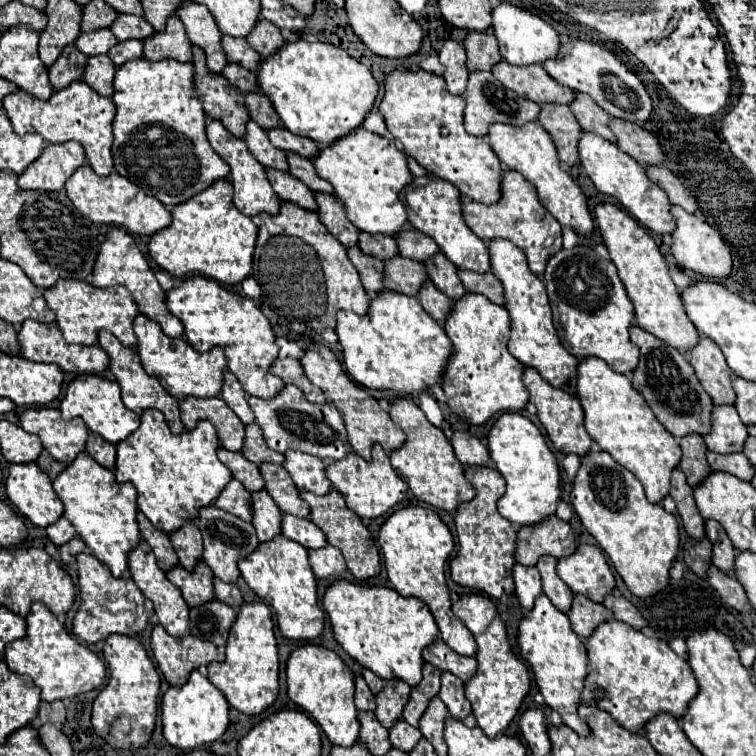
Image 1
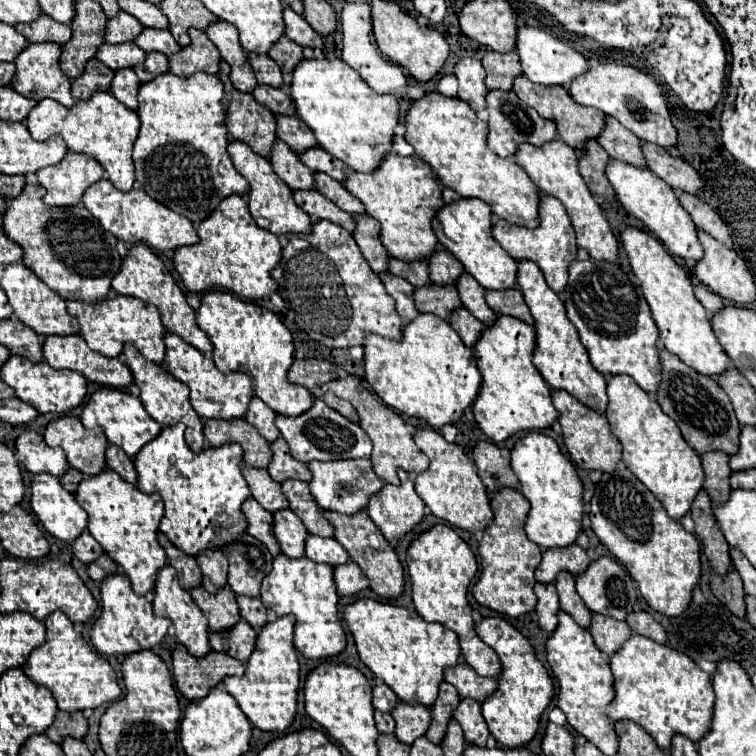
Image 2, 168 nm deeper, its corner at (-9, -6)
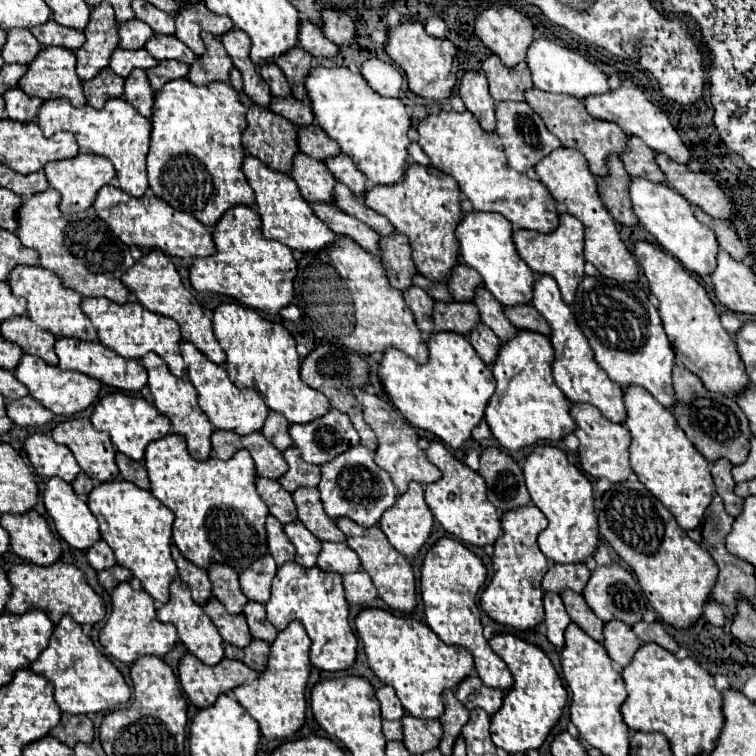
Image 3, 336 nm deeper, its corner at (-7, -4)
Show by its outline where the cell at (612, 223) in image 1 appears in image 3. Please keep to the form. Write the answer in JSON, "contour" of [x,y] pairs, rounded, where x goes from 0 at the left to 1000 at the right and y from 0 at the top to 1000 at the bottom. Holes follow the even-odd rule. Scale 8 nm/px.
{"contour":[[[843,319],[837,337],[851,356],[861,388],[872,396],[872,417],[880,433],[880,440],[901,475],[901,480],[919,493],[930,509],[946,520],[956,522],[972,522],[978,520],[988,507],[991,499],[985,493],[985,483],[975,467],[970,446],[954,433],[951,417],[946,414],[946,406],[930,382],[925,372],[917,369],[911,358],[903,356],[903,351],[880,335],[877,329],[861,324],[858,319]]]}

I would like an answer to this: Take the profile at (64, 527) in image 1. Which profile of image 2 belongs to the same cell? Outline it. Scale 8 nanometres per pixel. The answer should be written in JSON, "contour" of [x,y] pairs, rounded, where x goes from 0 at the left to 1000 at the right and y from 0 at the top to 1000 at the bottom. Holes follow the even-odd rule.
{"contour":[[[110,705],[104,713],[97,716],[97,731],[102,739],[107,739],[110,745],[123,745],[128,742],[139,729],[136,724],[123,713],[120,705]]]}

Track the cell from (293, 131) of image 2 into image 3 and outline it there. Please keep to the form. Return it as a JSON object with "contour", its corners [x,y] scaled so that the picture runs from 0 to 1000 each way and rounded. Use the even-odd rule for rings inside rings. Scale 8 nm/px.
{"contour":[[[422,165],[396,168],[393,171],[393,192],[396,192],[396,200],[401,200],[403,205],[422,210],[422,213],[451,202],[448,192],[443,192],[443,187],[435,184],[427,176],[427,171],[422,171]]]}

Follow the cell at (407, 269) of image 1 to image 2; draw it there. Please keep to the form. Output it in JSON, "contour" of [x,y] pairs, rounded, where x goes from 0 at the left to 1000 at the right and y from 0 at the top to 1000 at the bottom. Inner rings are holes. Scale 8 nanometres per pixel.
{"contour":[[[570,377],[570,380],[549,382],[549,406],[554,414],[570,414],[578,417],[581,422],[594,425],[597,419],[594,414],[612,406],[612,401],[607,396],[602,377],[591,377],[591,380]]]}

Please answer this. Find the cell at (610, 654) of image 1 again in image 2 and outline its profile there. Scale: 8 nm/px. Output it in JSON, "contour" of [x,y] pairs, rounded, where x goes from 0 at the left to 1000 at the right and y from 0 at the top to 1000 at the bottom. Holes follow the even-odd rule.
{"contour":[[[837,840],[837,845],[811,866],[808,888],[813,896],[813,927],[803,935],[808,954],[832,951],[845,956],[874,991],[888,991],[888,978],[896,970],[922,983],[938,967],[946,930],[940,893],[927,888],[906,864]]]}

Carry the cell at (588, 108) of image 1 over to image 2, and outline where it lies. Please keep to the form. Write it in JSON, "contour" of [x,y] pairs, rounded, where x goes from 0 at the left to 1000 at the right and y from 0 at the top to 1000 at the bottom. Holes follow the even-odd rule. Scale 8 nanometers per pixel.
{"contour":[[[806,157],[806,163],[800,163],[800,173],[790,187],[806,202],[808,210],[840,221],[856,221],[856,213],[848,200],[848,184],[843,184],[843,179],[837,179],[835,173],[827,173],[827,168],[816,163],[816,157]]]}

